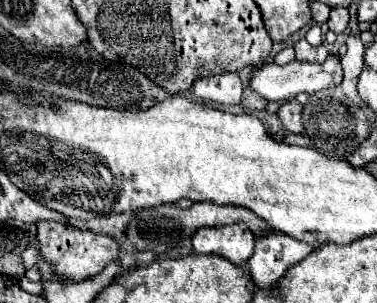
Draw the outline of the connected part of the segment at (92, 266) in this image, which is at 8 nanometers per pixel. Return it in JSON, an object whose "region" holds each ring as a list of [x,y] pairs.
{"region":[[[38,222],[38,246],[42,258],[52,266],[52,272],[64,280],[80,282],[98,274],[108,262],[118,258],[118,244],[108,234],[96,234],[86,228],[78,228],[62,222]]]}

